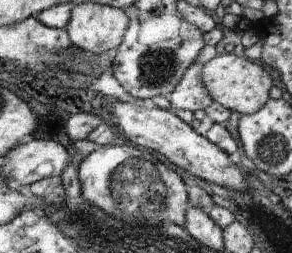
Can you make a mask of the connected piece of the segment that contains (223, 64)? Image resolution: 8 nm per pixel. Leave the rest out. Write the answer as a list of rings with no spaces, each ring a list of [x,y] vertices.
[[[239,51],[224,52],[215,55],[202,66],[200,79],[203,80],[204,87],[207,88],[208,95],[212,102],[226,107],[230,111],[237,111],[240,114],[251,114],[264,107],[268,99],[268,89],[270,89],[270,75],[266,69],[262,69],[258,63],[248,61]]]

